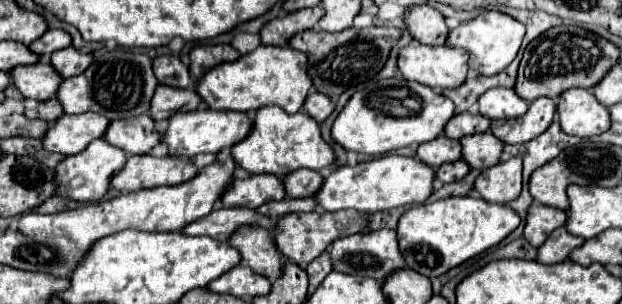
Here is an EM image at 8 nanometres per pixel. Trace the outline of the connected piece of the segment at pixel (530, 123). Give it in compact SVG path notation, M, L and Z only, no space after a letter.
M539 98L529 104L527 114L511 120L491 120L491 134L505 144L525 144L537 138L555 116L555 100Z

